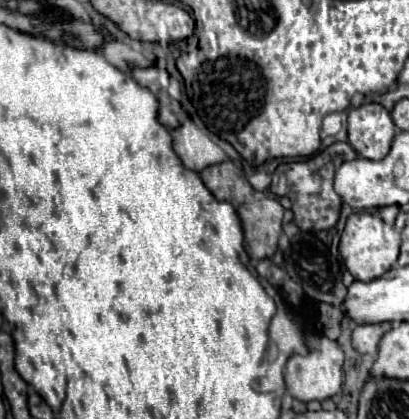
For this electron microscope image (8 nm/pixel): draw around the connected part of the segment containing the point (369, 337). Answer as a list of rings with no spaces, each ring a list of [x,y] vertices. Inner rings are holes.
[[[391,322],[359,324],[353,330],[353,348],[361,354],[375,354],[381,336],[391,328]]]

